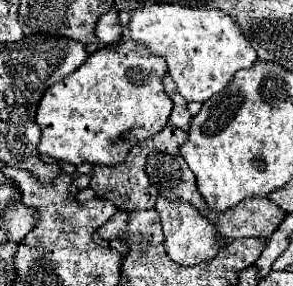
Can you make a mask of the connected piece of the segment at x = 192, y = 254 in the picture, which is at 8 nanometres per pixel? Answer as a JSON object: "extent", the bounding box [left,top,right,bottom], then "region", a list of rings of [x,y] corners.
{"extent":[157,199,219,265],"region":[[[159,199],[157,201],[157,213],[161,217],[161,225],[163,225],[163,233],[165,233],[165,249],[167,255],[177,263],[177,265],[199,265],[203,261],[209,261],[211,257],[215,257],[219,253],[219,245],[217,245],[217,231],[215,227],[189,203],[185,201],[167,201],[167,199]]]}

